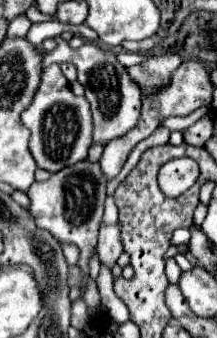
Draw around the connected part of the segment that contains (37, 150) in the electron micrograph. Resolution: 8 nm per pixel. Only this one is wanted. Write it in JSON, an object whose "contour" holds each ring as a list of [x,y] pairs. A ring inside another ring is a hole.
{"contour":[[[50,65],[42,71],[36,95],[20,119],[22,125],[30,129],[30,153],[40,169],[56,173],[88,157],[92,145],[90,105],[86,99],[80,99],[70,91],[70,83],[58,65]]]}

